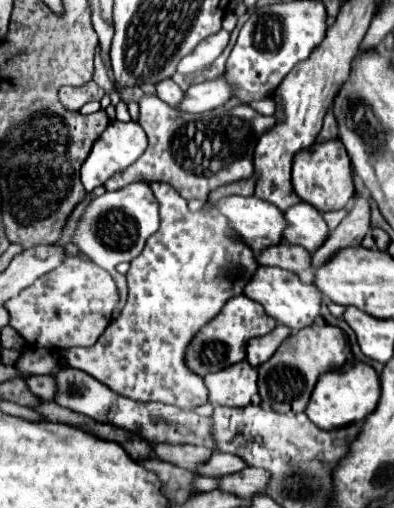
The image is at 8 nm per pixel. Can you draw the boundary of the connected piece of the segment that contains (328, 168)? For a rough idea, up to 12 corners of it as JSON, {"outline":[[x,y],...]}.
{"outline":[[339,140],[293,160],[293,190],[319,212],[345,208],[355,188]]}

